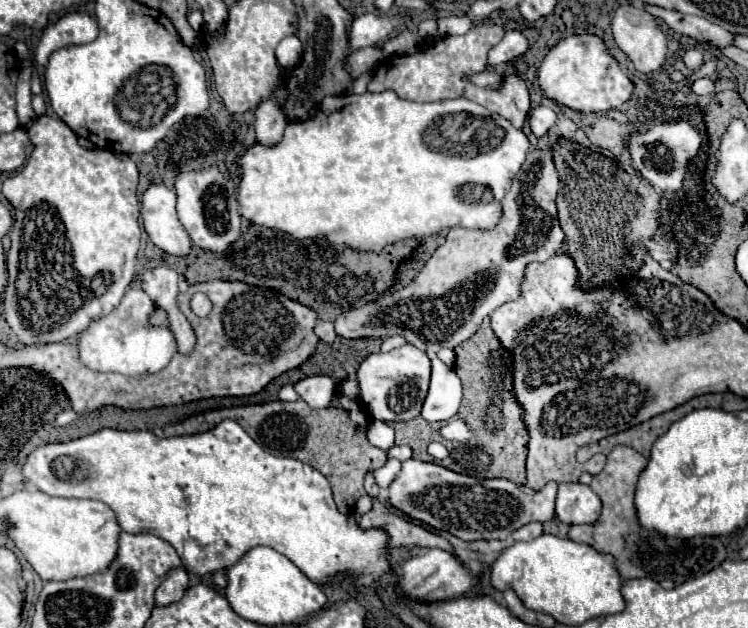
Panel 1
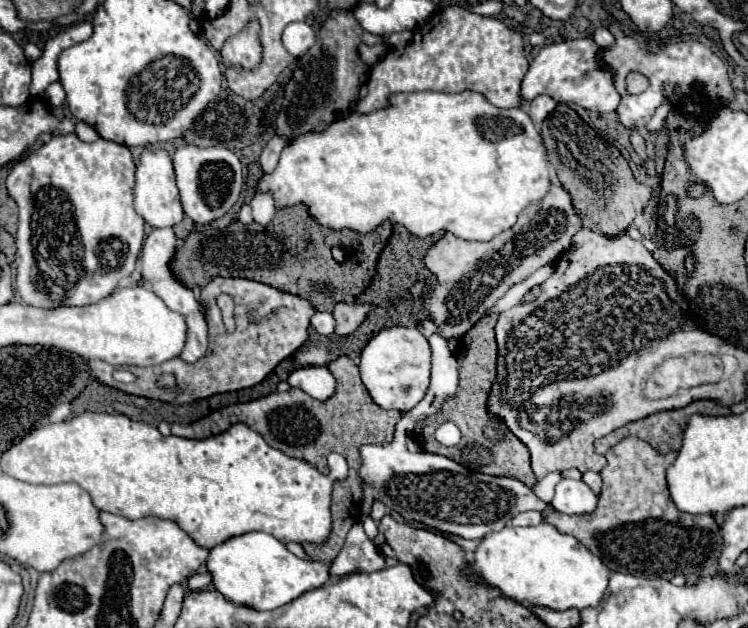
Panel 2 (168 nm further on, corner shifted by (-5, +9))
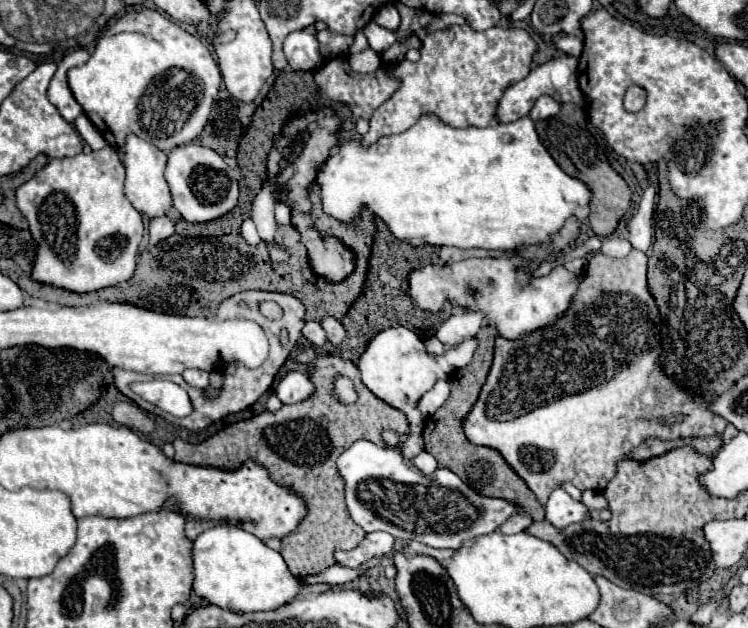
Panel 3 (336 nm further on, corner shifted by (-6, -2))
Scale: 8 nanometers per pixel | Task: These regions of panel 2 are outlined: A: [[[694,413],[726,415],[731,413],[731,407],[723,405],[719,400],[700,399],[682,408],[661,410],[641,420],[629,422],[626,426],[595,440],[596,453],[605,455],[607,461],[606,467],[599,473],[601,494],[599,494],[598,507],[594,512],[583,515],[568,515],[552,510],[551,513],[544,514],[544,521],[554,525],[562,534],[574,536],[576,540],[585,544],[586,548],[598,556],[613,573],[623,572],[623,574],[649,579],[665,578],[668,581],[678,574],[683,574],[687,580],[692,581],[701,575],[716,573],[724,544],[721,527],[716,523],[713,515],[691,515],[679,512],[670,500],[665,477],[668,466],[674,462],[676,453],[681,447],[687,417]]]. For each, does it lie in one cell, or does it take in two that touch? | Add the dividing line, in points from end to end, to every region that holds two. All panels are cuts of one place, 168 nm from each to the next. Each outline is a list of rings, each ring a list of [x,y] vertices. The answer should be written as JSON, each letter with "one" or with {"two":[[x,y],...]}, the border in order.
{"A":{"two":[[676,451],[662,454],[647,441],[639,437],[627,435],[618,441],[605,455]]}}

